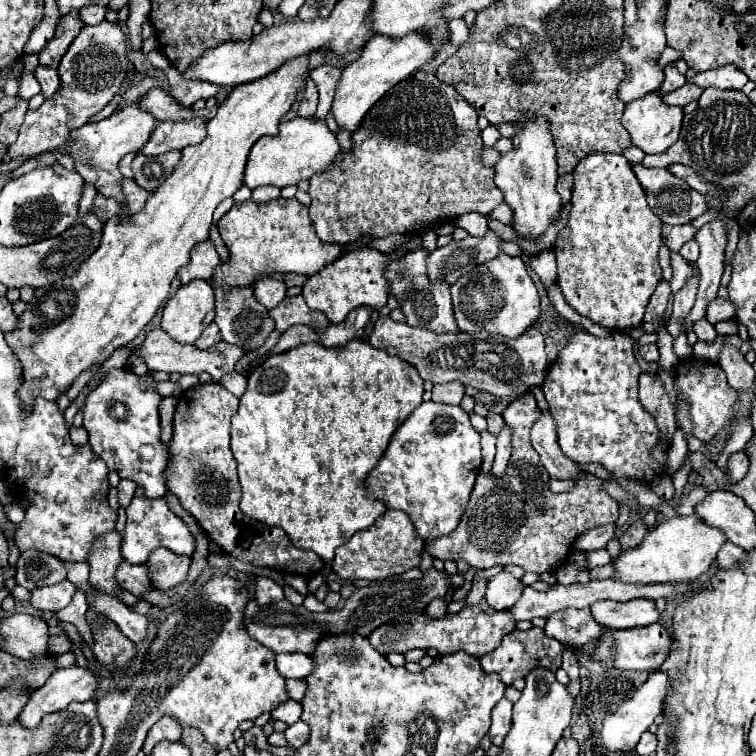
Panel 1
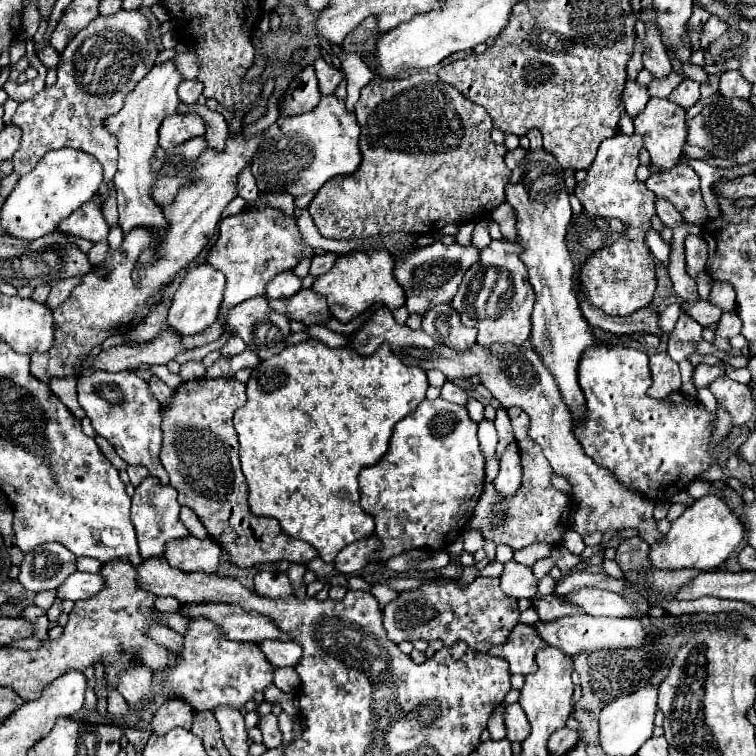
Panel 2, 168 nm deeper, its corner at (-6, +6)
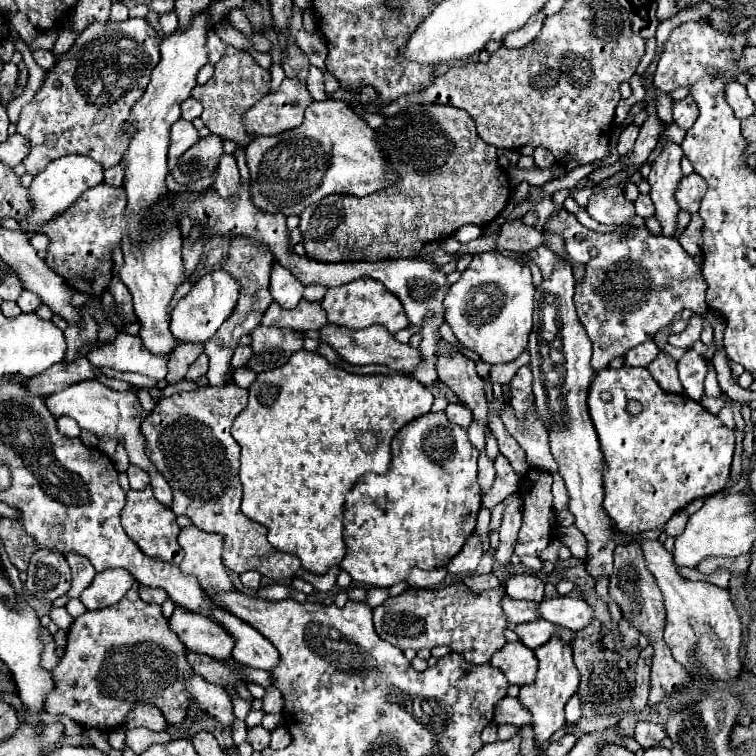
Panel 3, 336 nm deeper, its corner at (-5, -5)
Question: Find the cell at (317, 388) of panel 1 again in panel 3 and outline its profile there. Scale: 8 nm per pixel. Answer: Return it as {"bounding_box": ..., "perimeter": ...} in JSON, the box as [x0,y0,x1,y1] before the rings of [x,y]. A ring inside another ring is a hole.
{"bounding_box":[233,350,433,574],"perimeter":[[[301,350],[295,352],[287,364],[283,364],[277,370],[269,370],[265,374],[259,374],[257,380],[251,384],[249,388],[249,404],[247,408],[235,418],[233,422],[233,438],[239,442],[241,446],[241,470],[239,470],[239,478],[243,484],[243,502],[241,502],[241,512],[267,526],[269,530],[269,542],[273,548],[277,548],[279,552],[289,552],[299,556],[303,568],[311,574],[325,574],[331,566],[339,566],[339,560],[343,560],[345,556],[345,542],[343,542],[343,502],[345,502],[345,494],[351,490],[351,486],[357,482],[359,476],[363,476],[365,472],[375,472],[375,474],[385,474],[389,470],[391,464],[391,440],[393,436],[411,420],[427,414],[431,410],[433,404],[433,394],[421,384],[417,382],[413,376],[407,374],[395,374],[395,376],[383,376],[383,374],[373,374],[373,376],[357,376],[351,372],[345,372],[341,368],[331,366],[323,356]]]}

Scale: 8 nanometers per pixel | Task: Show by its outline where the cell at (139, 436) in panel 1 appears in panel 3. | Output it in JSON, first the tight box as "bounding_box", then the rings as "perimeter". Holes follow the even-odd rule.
{"bounding_box":[45,380,173,506],"perimeter":[[[85,380],[85,382],[77,382],[77,384],[71,384],[69,388],[61,390],[61,392],[55,392],[51,396],[45,398],[45,404],[49,408],[49,412],[55,416],[55,418],[61,418],[61,416],[69,416],[73,418],[79,428],[85,428],[85,430],[91,430],[93,434],[97,436],[109,436],[109,438],[125,438],[125,448],[129,452],[129,460],[131,464],[137,464],[139,468],[143,468],[145,472],[149,472],[151,476],[151,488],[153,488],[153,494],[155,498],[165,504],[165,506],[171,506],[173,502],[173,494],[171,494],[171,488],[167,484],[167,480],[157,472],[157,468],[151,464],[151,460],[147,458],[145,454],[145,440],[141,436],[141,406],[139,406],[139,400],[137,400],[137,394],[135,392],[115,392],[111,390],[109,386],[101,384],[99,380]]]}

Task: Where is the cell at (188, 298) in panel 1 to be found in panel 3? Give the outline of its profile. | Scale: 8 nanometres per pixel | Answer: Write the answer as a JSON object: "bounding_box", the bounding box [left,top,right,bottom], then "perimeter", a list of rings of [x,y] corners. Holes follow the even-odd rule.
{"bounding_box":[171,270,241,344],"perimeter":[[[213,270],[209,274],[205,274],[187,296],[183,296],[177,306],[171,312],[171,334],[179,340],[179,342],[199,342],[203,344],[205,340],[209,340],[219,326],[231,316],[237,298],[239,298],[241,286],[237,284],[237,280],[225,272],[225,270]]]}

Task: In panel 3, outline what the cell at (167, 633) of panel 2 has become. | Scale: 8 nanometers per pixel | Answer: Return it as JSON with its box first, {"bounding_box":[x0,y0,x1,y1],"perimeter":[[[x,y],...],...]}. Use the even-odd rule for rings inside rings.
{"bounding_box":[187,674,235,726],"perimeter":[[[193,674],[193,678],[187,682],[187,688],[195,702],[205,710],[209,716],[213,716],[221,726],[231,726],[235,716],[233,716],[233,706],[231,698],[225,692],[223,686],[215,686],[205,682],[199,674]]]}

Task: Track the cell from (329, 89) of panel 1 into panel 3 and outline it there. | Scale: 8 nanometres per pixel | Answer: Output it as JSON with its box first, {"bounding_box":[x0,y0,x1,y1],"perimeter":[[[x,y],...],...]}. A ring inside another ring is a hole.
{"bounding_box":[307,66,327,100],"perimeter":[[[311,66],[309,70],[309,78],[307,78],[307,90],[313,96],[313,100],[325,100],[327,94],[323,90],[323,72],[315,66]]]}

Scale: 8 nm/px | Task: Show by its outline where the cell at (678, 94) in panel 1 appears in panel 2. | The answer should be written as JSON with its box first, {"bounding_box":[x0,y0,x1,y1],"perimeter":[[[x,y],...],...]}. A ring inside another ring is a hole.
{"bounding_box":[668,79,700,109],"perimeter":[[[684,79],[668,97],[672,103],[678,103],[684,109],[690,109],[700,99],[700,85],[692,79]]]}

